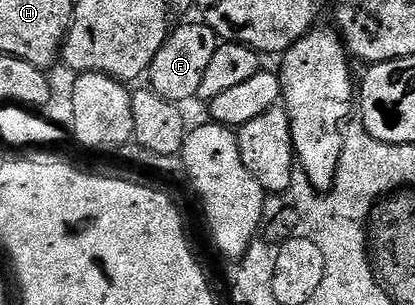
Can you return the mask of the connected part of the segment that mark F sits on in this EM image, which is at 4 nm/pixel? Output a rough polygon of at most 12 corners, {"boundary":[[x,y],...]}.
{"boundary":[[204,20],[168,31],[147,71],[161,97],[196,99],[219,45]]}

